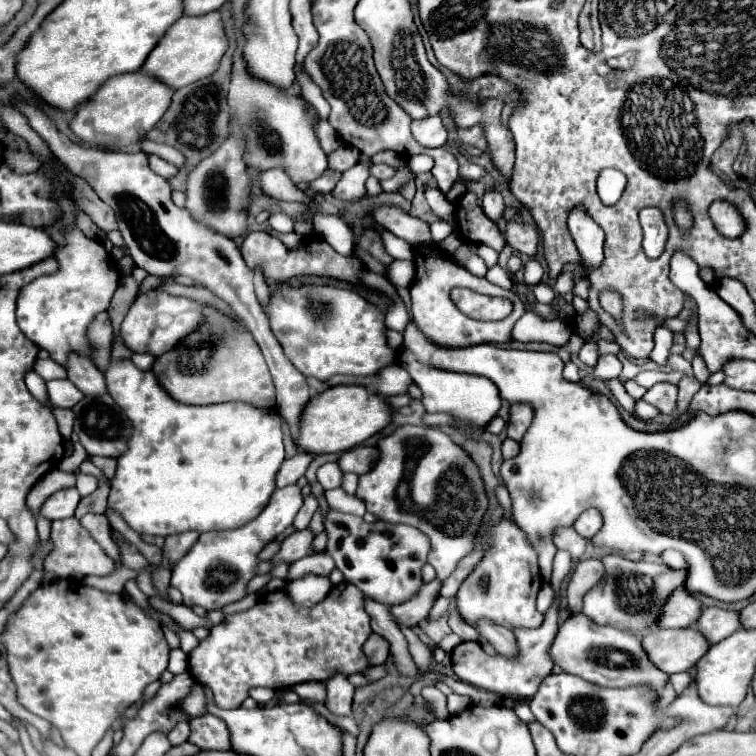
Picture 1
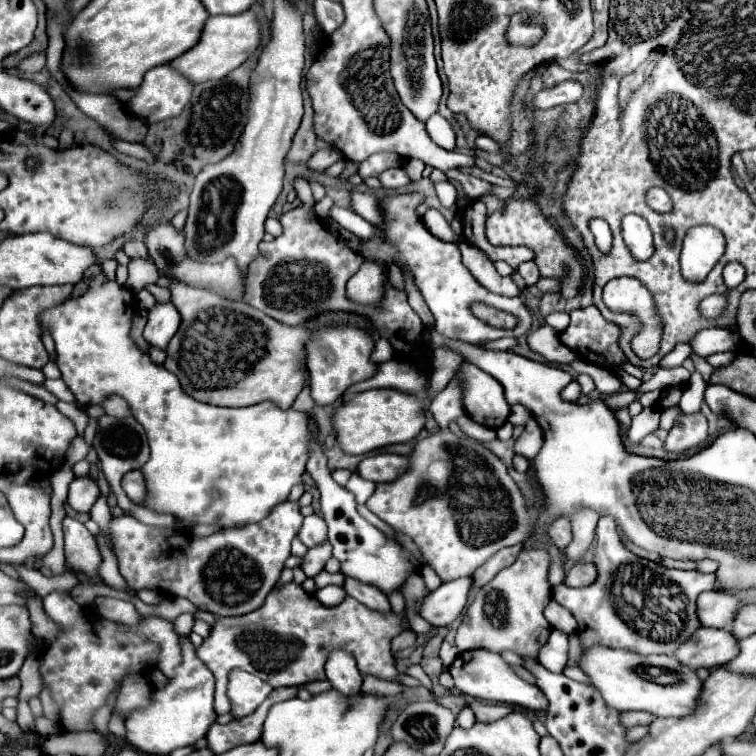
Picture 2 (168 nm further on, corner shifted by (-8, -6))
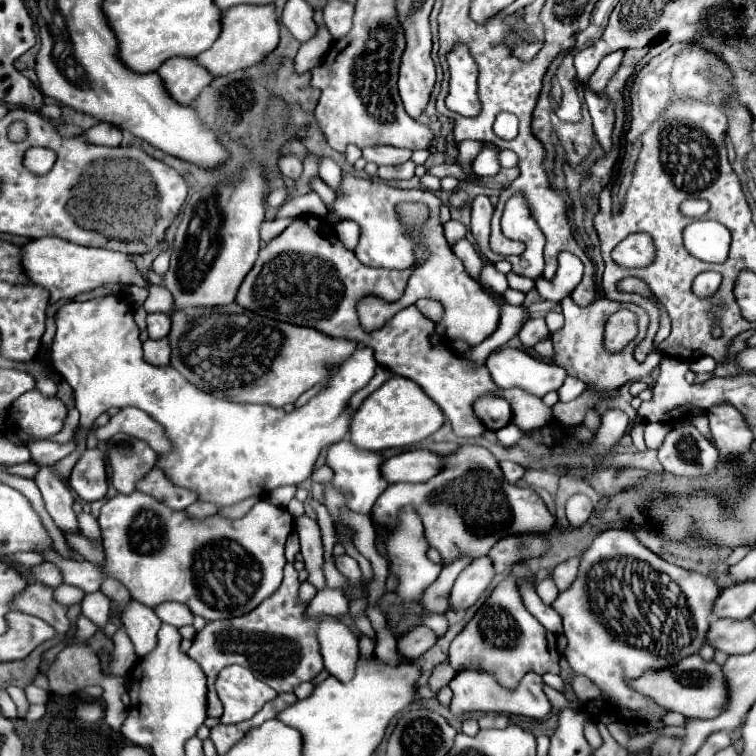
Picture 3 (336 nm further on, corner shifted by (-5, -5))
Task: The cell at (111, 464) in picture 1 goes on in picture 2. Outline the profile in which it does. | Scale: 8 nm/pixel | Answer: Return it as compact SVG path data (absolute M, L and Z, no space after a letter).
M140 470L128 472L128 476L124 476L124 490L134 504L144 506L144 502L148 498L148 490L146 490L146 482L144 482L144 474Z

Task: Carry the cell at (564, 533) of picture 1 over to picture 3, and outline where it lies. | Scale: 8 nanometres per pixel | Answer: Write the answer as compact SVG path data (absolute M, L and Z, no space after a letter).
M461 445L459 449L455 449L453 453L443 457L441 471L425 483L417 483L417 485L395 483L395 485L389 485L379 495L377 503L373 505L371 519L377 525L395 527L401 507L407 507L407 505L417 509L417 513L423 521L423 527L425 527L425 539L431 547L435 547L441 553L443 567L445 567L445 563L453 563L453 559L457 559L457 555L473 555L473 559L479 559L481 555L487 555L489 549L493 547L493 543L497 543L505 535L549 533L555 527L555 517L547 511L541 497L529 487L519 487L519 485L513 485L507 479L503 479L503 471L501 471L495 455L489 449L479 447L479 445Z

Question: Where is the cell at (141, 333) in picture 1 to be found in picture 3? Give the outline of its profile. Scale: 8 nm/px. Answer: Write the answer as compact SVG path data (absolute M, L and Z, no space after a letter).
M149 313L147 315L147 331L149 339L163 339L171 329L171 319L167 313Z

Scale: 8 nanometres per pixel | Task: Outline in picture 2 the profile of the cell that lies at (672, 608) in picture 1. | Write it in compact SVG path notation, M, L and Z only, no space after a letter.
M704 592L698 596L698 616L702 626L728 628L740 608L740 600L728 592Z

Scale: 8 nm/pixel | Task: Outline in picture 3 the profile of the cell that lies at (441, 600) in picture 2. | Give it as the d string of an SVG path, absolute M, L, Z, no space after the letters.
M489 557L475 559L469 567L465 567L465 571L461 571L457 583L453 585L453 595L449 595L449 599L453 599L451 611L471 607L479 599L479 595L489 587L491 579L493 579L491 559Z

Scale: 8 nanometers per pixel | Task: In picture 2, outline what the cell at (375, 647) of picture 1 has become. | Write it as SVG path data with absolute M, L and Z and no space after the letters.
M404 630L400 636L396 636L396 640L392 640L392 652L398 652L398 650L414 646L416 638L418 638L418 634L414 630Z

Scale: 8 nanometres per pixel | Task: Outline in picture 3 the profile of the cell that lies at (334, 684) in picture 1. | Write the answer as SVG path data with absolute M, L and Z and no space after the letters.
M335 619L323 621L317 629L317 637L321 643L325 669L341 683L347 683L353 677L359 661L357 637L341 621Z

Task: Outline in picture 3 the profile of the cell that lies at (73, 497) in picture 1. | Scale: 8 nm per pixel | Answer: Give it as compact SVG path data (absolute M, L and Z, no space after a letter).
M87 449L83 453L83 457L73 467L69 485L79 495L81 501L93 503L93 501L105 497L105 493L107 493L105 457L99 449Z

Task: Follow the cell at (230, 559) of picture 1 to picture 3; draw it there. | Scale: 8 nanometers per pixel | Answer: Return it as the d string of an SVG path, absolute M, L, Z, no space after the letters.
M135 491L131 495L115 495L113 499L109 499L101 509L99 525L105 549L105 563L101 565L69 563L69 559L61 557L53 547L45 547L39 551L47 561L59 567L65 583L75 585L85 593L95 593L101 589L101 583L107 577L113 577L125 585L125 577L119 575L127 575L127 589L139 603L155 607L163 601L179 601L189 605L193 615L199 615L205 621L215 621L241 617L277 591L283 579L283 567L287 563L283 549L293 529L293 517L285 509L271 505L269 501L257 501L245 517L235 521L223 519L219 515L211 515L203 521L191 521L185 511L171 511L153 497Z

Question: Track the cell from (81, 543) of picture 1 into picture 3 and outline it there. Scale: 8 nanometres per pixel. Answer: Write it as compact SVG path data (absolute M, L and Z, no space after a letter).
M41 467L35 475L35 483L41 489L45 509L49 511L51 519L63 533L79 533L77 515L73 513L71 505L75 501L71 489L59 481L59 477L51 471L51 467Z

